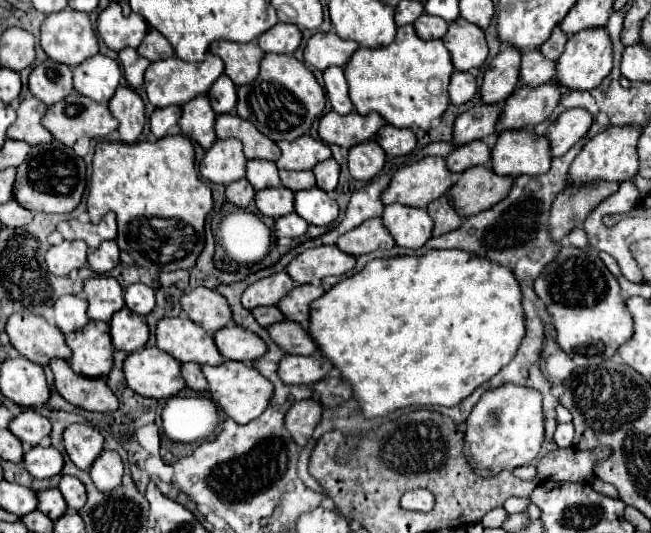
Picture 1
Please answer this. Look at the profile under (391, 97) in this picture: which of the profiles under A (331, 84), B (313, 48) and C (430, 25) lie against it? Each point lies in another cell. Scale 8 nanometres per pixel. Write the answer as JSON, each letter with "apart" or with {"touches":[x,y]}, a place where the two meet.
{"A":{"touches":[348,89]},"B":{"touches":[350,56]},"C":{"touches":[422,38]}}

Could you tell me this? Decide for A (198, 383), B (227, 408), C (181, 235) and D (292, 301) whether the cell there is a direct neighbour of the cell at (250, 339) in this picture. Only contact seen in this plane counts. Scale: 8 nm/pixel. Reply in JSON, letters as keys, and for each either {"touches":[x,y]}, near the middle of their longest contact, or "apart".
{"A":"apart","B":{"touches":[237,360]},"C":"apart","D":"apart"}

